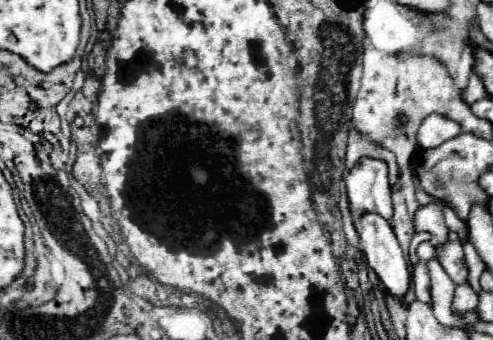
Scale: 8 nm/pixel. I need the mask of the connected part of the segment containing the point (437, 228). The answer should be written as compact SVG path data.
M439 200L421 206L415 212L415 232L431 232L435 236L437 244L447 242L447 226L443 222L443 204Z

